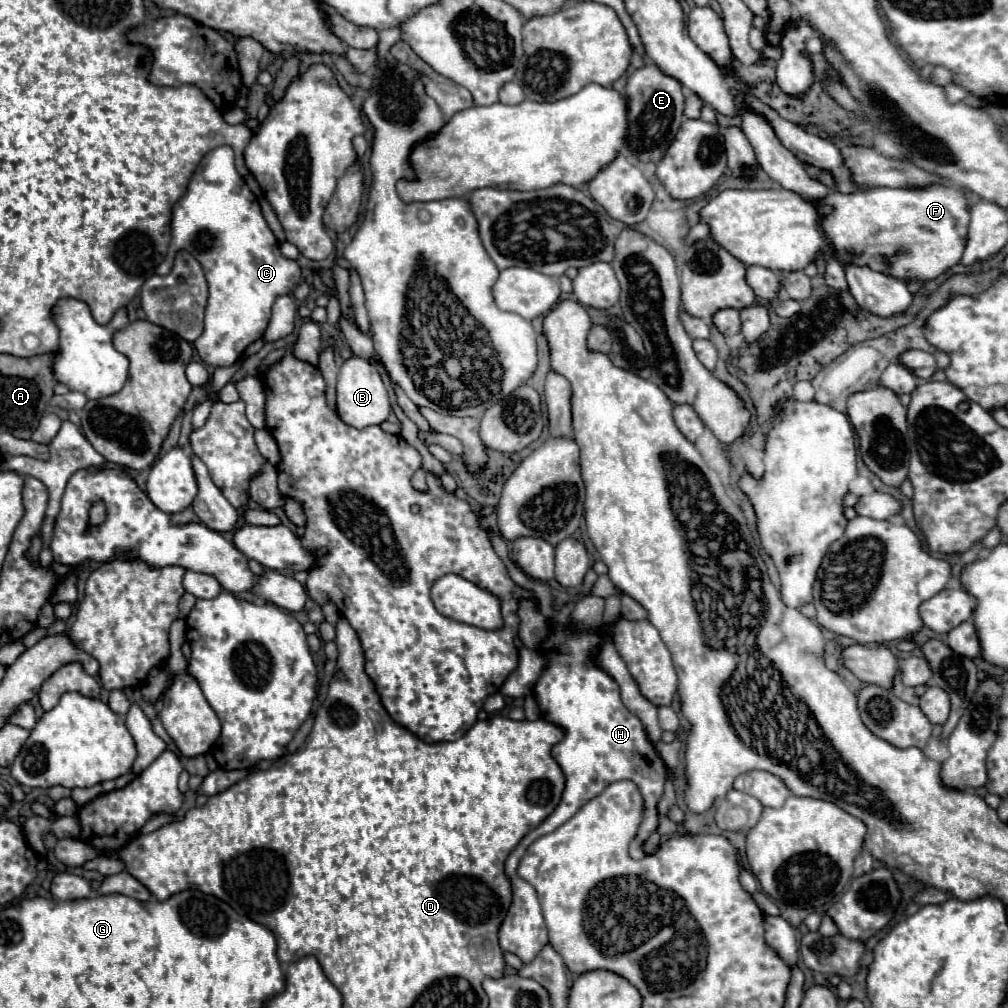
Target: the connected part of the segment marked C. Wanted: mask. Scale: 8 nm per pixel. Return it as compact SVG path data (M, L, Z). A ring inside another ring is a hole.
M231 147L213 149L201 159L197 171L193 173L193 177L189 181L185 195L173 207L171 235L173 235L173 239L169 243L169 255L157 267L157 275L169 273L177 249L189 251L201 263L201 267L205 269L207 283L209 283L209 301L205 307L205 331L201 333L201 337L195 339L193 345L195 345L199 357L207 365L211 365L211 367L233 365L241 357L241 353L247 349L247 345L261 339L261 335L265 333L269 319L271 319L273 301L279 295L293 293L293 289L301 281L301 269L295 261L289 261L281 255L279 243L277 243L275 235L271 233L271 229L267 227L267 223L261 215L259 203L255 201L253 193L249 191L249 187L245 185L245 181L241 179L241 175L235 169Z

